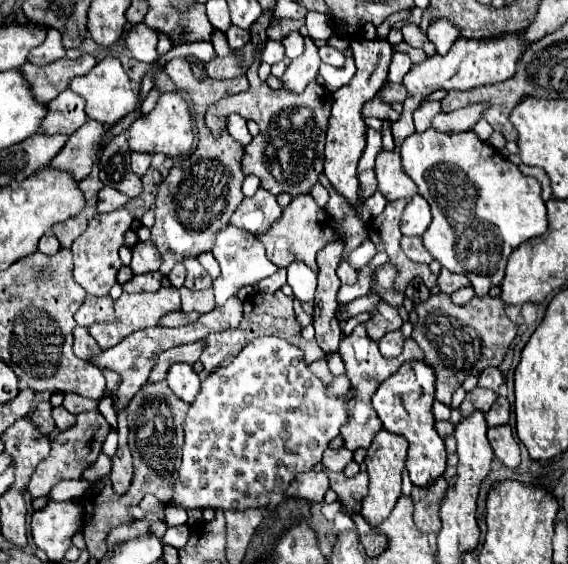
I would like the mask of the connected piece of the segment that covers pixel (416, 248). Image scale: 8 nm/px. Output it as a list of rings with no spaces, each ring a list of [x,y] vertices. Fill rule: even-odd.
[[[404,236],[402,238],[402,250],[406,252],[406,256],[412,262],[424,262],[424,264],[432,262],[430,252],[422,244],[422,236]]]

